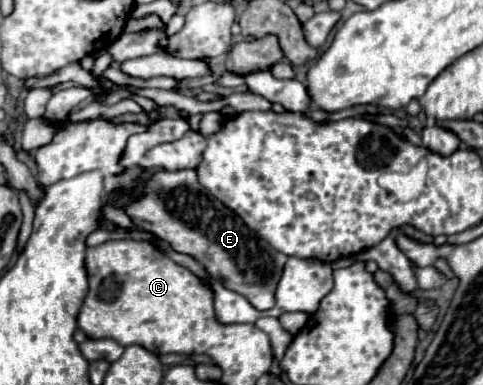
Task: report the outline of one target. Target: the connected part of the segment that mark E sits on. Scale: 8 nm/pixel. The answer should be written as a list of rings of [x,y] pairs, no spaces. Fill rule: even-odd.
[[[195,169],[161,171],[151,175],[143,185],[141,199],[125,207],[129,217],[143,231],[153,231],[167,241],[177,253],[195,257],[227,289],[243,295],[255,309],[267,311],[275,303],[275,289],[283,273],[287,255],[275,251],[267,241],[257,237],[241,217],[215,199],[199,181]]]

